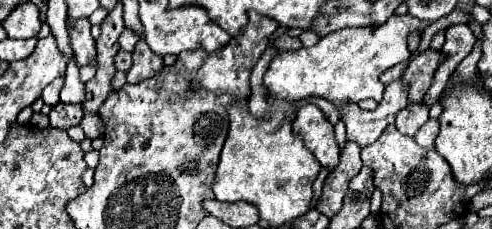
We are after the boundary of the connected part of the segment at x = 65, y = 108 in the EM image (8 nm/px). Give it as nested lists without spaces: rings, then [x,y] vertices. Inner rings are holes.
[[[55,104],[49,112],[49,122],[55,128],[69,128],[69,126],[77,126],[81,122],[83,116],[83,108],[79,108],[79,104]]]

